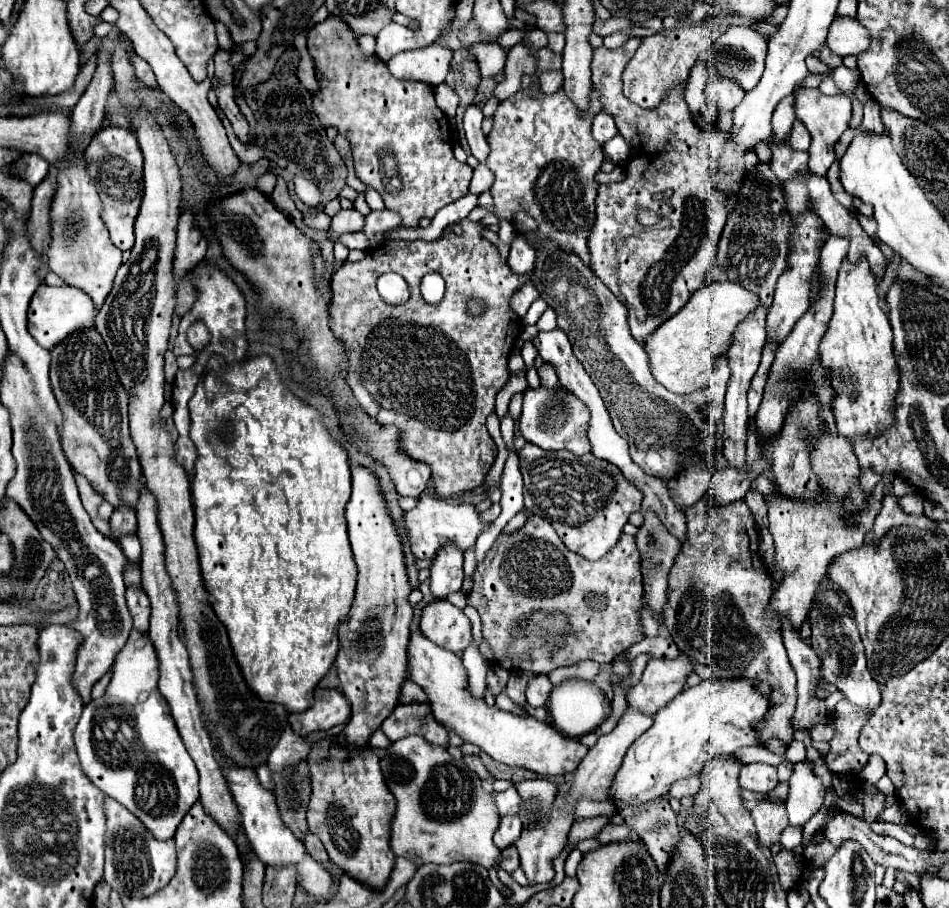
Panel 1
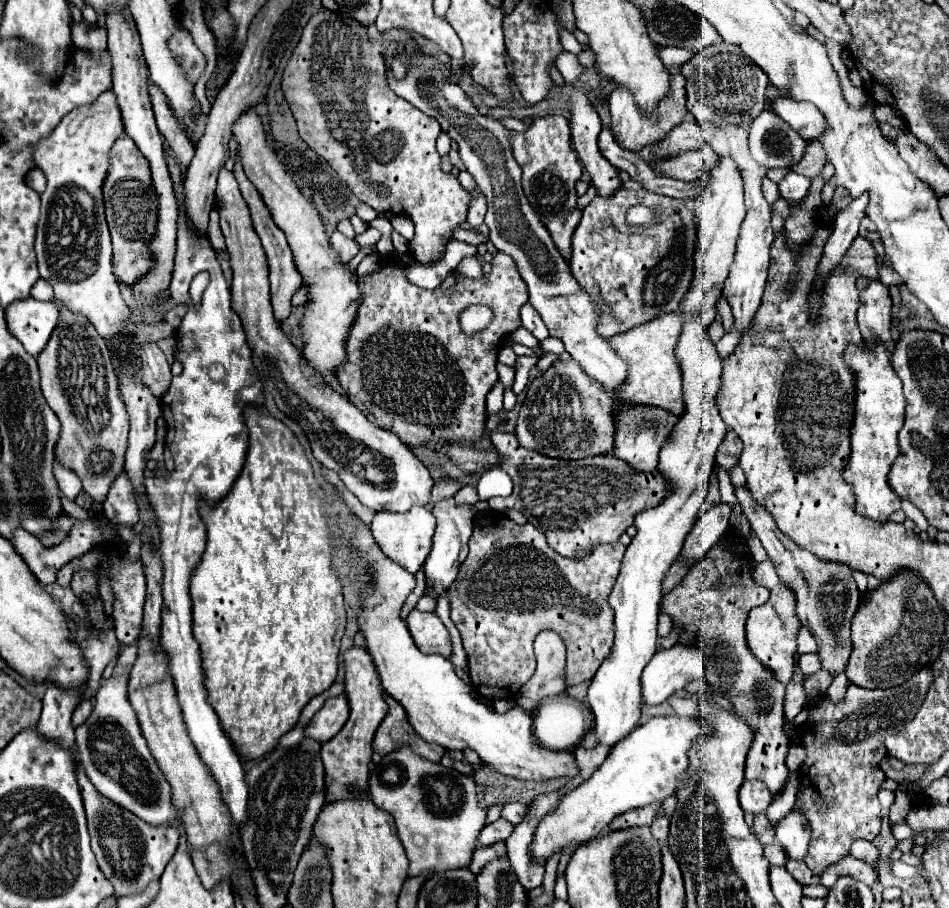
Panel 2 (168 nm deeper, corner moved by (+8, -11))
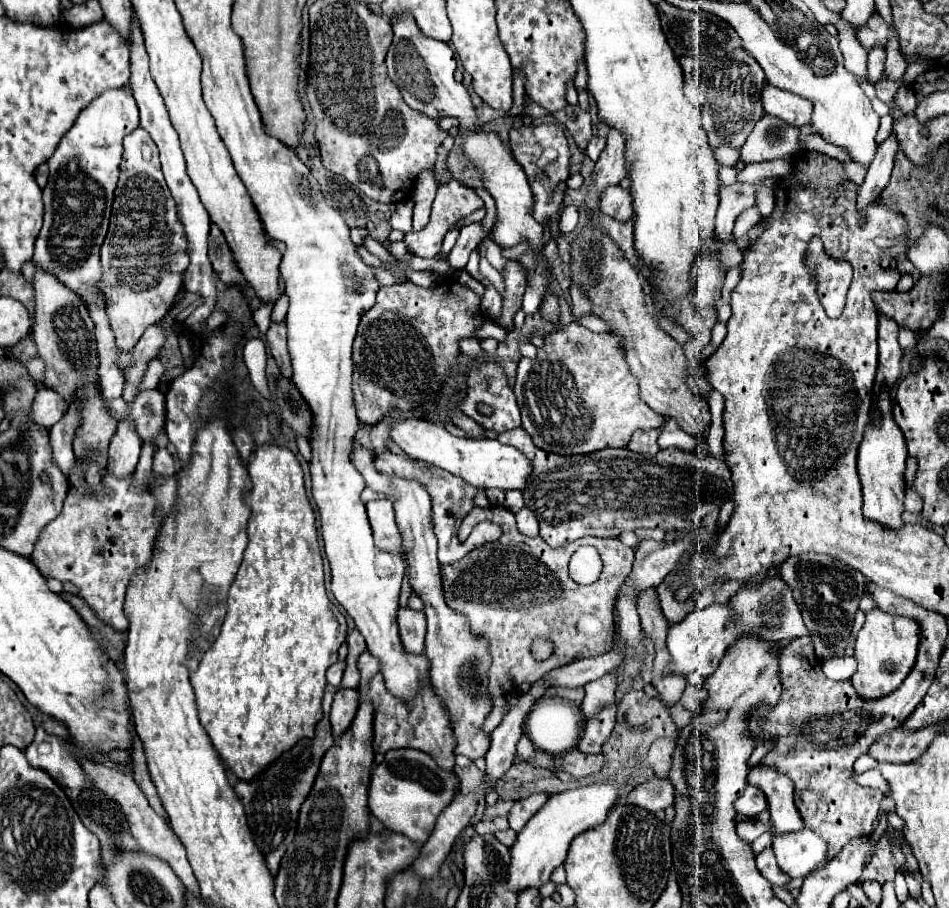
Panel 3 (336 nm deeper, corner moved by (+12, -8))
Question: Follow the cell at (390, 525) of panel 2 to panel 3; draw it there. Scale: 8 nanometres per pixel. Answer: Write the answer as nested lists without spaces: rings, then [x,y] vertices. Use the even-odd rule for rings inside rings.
[[[389,499],[369,501],[367,515],[369,515],[369,523],[373,527],[375,545],[383,551],[393,551],[393,553],[399,553],[401,557],[405,557],[403,535],[397,527],[397,521],[395,521],[393,503]]]

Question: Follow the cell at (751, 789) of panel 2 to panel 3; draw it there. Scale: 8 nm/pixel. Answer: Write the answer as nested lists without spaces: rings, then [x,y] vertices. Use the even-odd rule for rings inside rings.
[[[747,785],[743,795],[735,801],[735,809],[737,809],[737,813],[743,813],[747,817],[755,817],[763,809],[767,809],[767,801],[763,797],[763,791]]]

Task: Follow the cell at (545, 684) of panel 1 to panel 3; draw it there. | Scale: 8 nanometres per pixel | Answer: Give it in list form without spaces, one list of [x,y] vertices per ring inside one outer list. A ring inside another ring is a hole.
[[[617,651],[599,655],[595,659],[583,659],[583,661],[573,661],[569,665],[561,665],[551,669],[547,675],[541,677],[541,681],[547,687],[567,687],[567,689],[575,689],[575,687],[583,687],[589,681],[595,681],[599,677],[603,677],[607,673],[607,669],[613,669],[619,663],[619,655]]]

